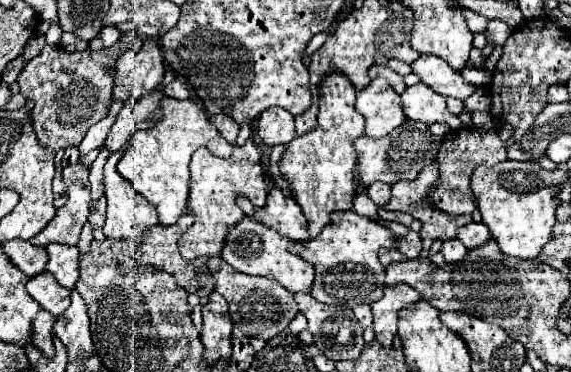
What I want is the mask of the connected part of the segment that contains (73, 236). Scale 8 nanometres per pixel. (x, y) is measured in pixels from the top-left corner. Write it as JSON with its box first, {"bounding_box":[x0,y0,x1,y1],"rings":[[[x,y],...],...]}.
{"bounding_box":[29,164,91,246],"rings":[[[81,164],[65,166],[63,180],[67,184],[67,202],[55,214],[55,218],[29,242],[35,246],[47,246],[53,242],[61,242],[67,246],[75,246],[79,242],[79,234],[87,222],[91,208],[91,192],[89,192],[89,170]]]}

